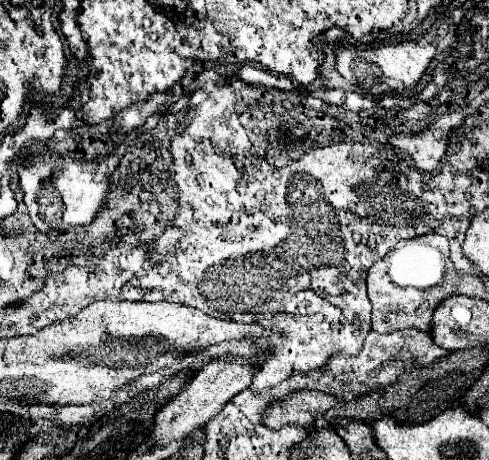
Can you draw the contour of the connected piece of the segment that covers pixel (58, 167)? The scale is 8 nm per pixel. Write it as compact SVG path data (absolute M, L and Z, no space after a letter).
M35 156L19 162L19 184L23 200L35 228L55 240L69 228L89 226L107 204L109 190L109 168L105 160L97 162L75 162L73 158L59 156Z

